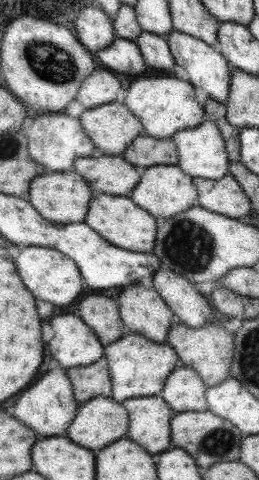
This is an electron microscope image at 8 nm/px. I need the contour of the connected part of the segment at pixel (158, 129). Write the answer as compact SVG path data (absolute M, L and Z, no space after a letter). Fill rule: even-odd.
M179 72L175 76L137 76L126 88L123 105L142 124L142 134L155 139L170 139L179 130L191 129L205 120L203 107L195 101L191 83Z

